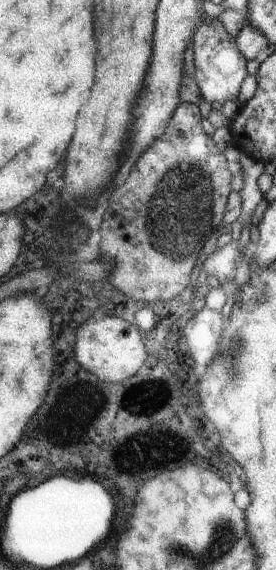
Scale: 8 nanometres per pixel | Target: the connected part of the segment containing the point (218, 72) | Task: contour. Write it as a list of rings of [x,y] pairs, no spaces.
[[[213,17],[210,22],[201,23],[197,27],[196,38],[193,39],[195,73],[193,77],[200,86],[200,94],[209,103],[219,101],[223,104],[229,99],[237,99],[243,79],[248,76],[246,59],[237,47],[235,37],[225,29],[218,18]]]

